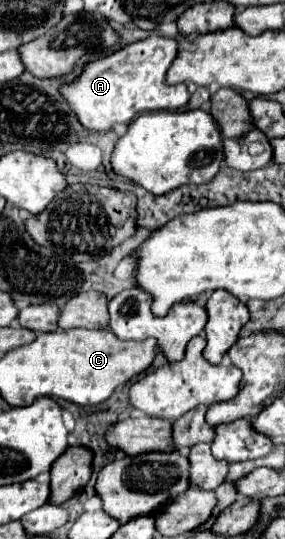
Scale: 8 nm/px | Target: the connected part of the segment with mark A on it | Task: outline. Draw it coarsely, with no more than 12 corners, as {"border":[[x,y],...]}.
{"border":[[149,36],[61,88],[89,130],[183,108],[177,40]]}

